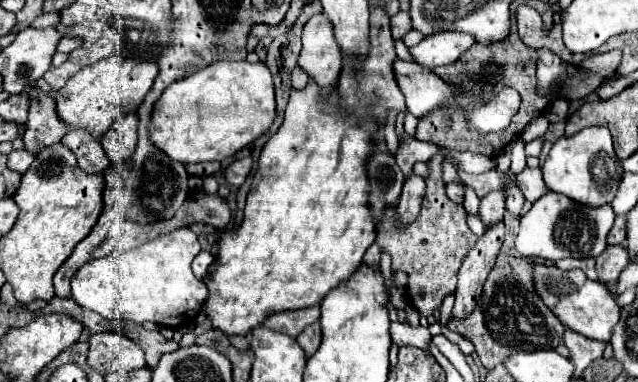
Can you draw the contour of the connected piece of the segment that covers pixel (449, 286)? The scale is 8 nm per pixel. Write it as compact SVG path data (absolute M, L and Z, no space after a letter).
M435 154L429 160L431 174L425 180L427 192L423 198L421 212L413 224L405 228L405 232L399 232L391 224L393 212L387 210L379 228L377 228L377 244L381 250L387 250L393 260L393 270L403 270L409 274L407 284L407 300L419 310L423 316L431 316L433 310L439 310L443 298L449 292L455 292L457 285L457 273L463 259L470 247L475 244L478 237L467 225L467 212L462 204L455 204L445 194L445 182L443 182L443 154Z

